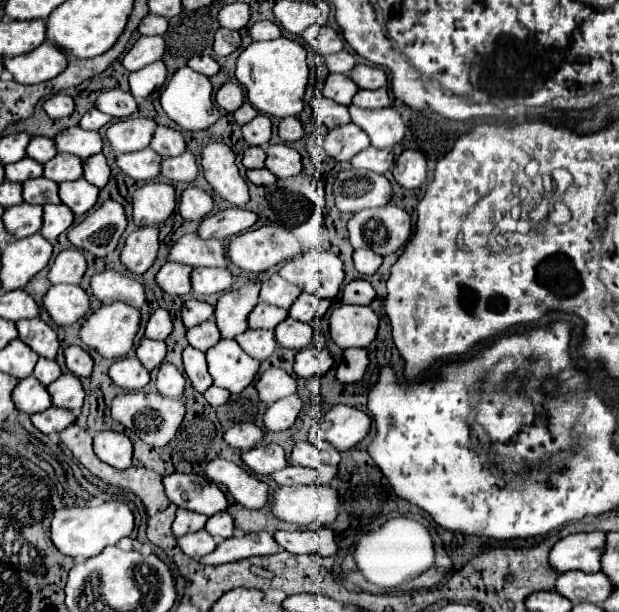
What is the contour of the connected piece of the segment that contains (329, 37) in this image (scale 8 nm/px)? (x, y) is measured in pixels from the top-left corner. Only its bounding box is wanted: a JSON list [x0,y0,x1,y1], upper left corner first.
[301,24,343,56]

